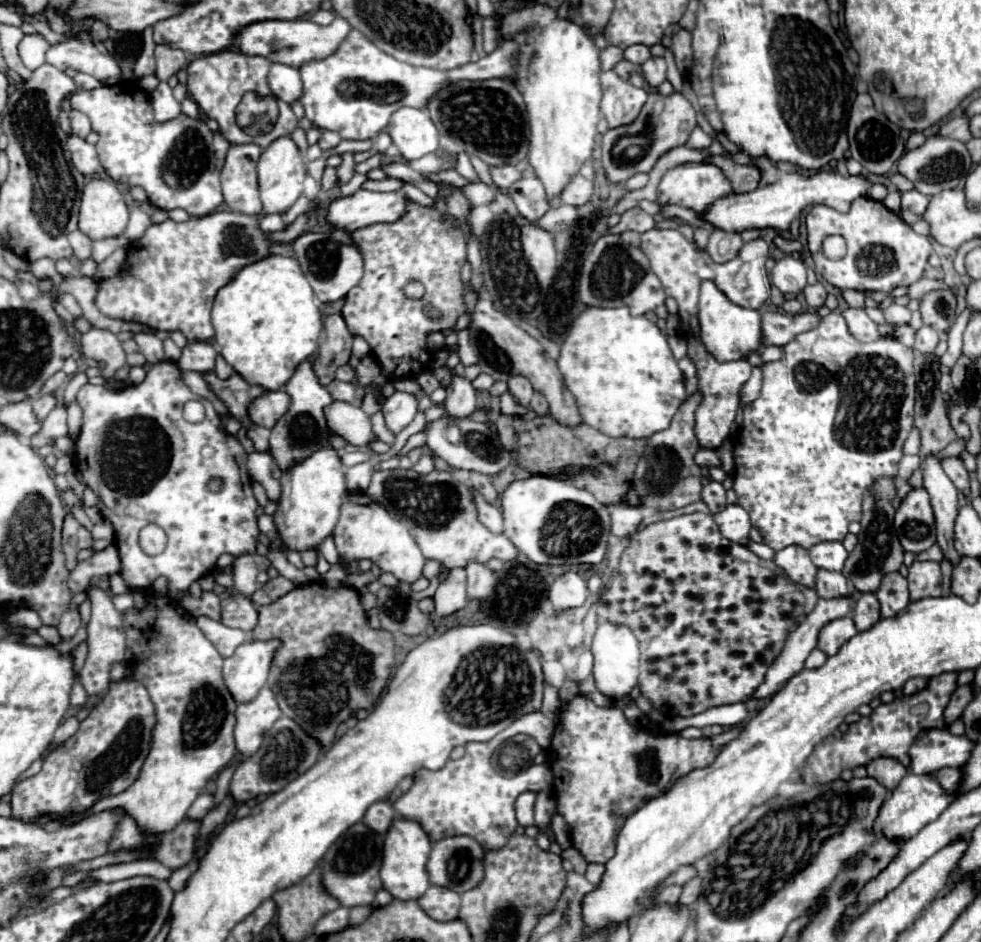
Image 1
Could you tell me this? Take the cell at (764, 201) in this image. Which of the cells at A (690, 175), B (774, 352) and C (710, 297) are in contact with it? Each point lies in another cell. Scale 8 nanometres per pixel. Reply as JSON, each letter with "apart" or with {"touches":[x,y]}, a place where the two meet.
{"A":{"touches":[716,200]},"B":"apart","C":"apart"}

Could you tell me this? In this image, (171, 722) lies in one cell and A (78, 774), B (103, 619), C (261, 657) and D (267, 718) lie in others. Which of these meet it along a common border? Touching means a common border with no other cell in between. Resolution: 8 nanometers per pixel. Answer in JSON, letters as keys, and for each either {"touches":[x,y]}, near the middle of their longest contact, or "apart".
{"A":{"touches":[150,744]},"B":{"touches":[125,633]},"C":{"touches":[225,684]},"D":{"touches":[233,729]}}

